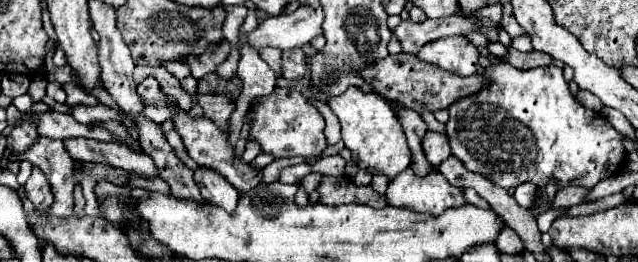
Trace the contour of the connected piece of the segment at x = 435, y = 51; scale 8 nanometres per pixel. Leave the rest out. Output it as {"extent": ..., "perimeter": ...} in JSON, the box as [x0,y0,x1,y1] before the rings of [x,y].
{"extent":[418,37,480,77],"perimeter":[[[446,37],[434,43],[426,43],[418,57],[466,77],[478,71],[480,51],[466,37]]]}

